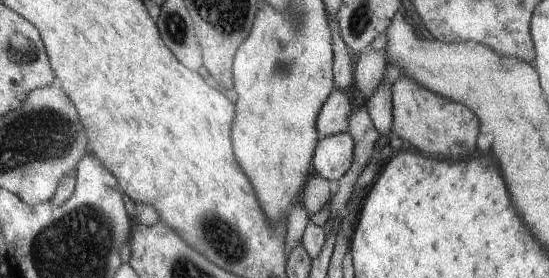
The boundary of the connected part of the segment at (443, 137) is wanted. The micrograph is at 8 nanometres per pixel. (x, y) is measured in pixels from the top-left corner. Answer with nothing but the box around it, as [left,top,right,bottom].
[391,74,477,161]

